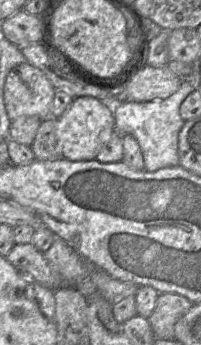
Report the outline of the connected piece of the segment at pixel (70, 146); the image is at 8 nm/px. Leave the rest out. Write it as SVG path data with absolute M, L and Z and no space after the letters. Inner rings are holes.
M91 96L76 97L56 119L56 138L62 157L71 161L96 160L101 147L107 143L115 130L113 107Z

